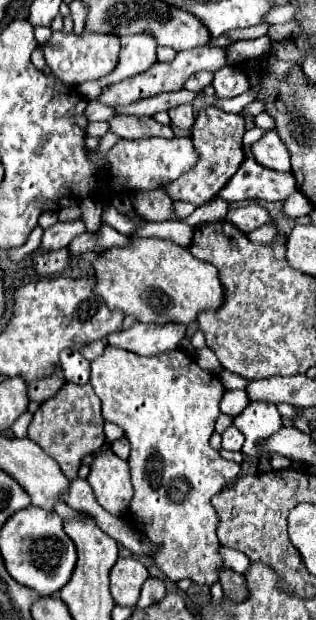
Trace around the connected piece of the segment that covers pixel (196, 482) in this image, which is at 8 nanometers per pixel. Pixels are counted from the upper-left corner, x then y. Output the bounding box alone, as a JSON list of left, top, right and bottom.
[90,347,240,587]

